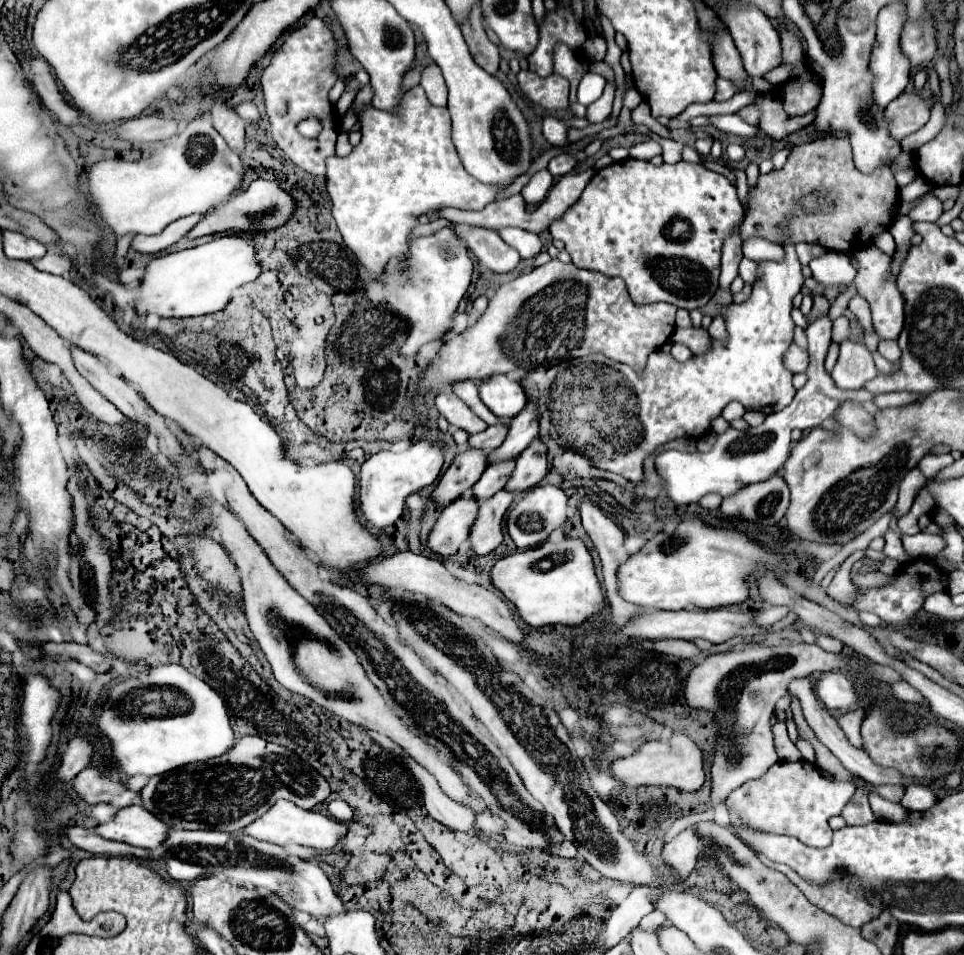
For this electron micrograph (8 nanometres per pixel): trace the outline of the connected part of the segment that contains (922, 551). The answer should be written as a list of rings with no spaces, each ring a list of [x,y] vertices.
[[[927,533],[905,535],[903,547],[915,559],[933,559],[935,555],[939,555],[943,551],[945,539],[939,537],[939,535],[927,535]]]

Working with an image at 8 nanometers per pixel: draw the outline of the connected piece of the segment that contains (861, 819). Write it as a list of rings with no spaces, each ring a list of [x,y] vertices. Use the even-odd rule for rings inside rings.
[[[857,787],[855,795],[851,797],[851,801],[843,807],[841,817],[845,819],[847,825],[859,825],[859,823],[871,823],[877,817],[871,811],[871,805],[867,801],[867,791],[863,787]]]

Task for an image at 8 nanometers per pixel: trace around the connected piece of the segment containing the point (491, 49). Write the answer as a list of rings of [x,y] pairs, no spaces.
[[[475,3],[467,15],[467,19],[461,23],[461,29],[463,29],[463,37],[469,45],[469,51],[475,59],[477,65],[481,65],[487,73],[495,75],[497,69],[499,69],[499,49],[497,45],[493,45],[483,29],[483,23],[481,23],[481,7],[479,3]]]

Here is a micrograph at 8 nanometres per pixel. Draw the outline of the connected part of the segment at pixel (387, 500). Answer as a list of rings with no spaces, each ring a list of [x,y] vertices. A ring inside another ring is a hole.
[[[419,441],[409,451],[379,451],[361,467],[361,511],[369,529],[385,529],[393,525],[405,509],[405,499],[423,487],[429,487],[441,473],[443,445],[435,441]]]

